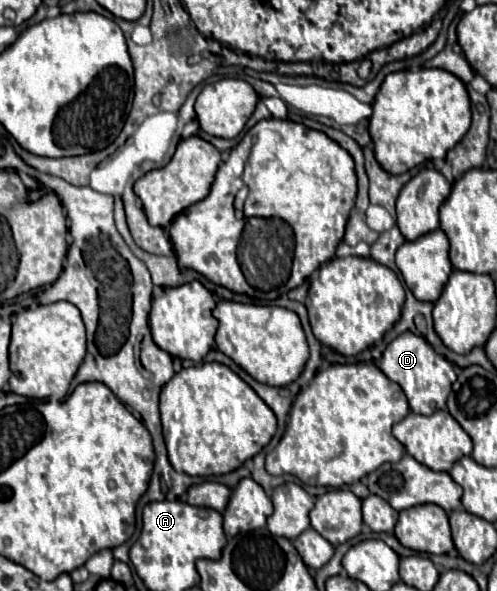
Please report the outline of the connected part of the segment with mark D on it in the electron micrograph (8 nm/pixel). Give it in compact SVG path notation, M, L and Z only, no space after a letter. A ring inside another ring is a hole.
M411 331L401 333L399 337L395 337L387 349L381 355L381 363L379 369L395 383L401 385L403 393L409 399L409 407L413 413L421 413L421 415L431 415L439 409L445 409L445 401L447 395L451 391L451 386L457 380L454 365L447 361L445 357L437 355L435 349L431 347L431 343L421 337L415 335Z

